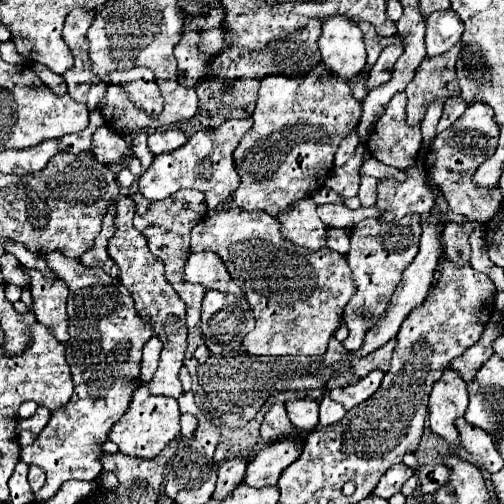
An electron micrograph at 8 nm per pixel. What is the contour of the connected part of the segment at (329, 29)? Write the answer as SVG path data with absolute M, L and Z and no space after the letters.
M330 16L322 22L322 34L318 38L322 62L330 72L344 80L358 76L366 64L366 50L362 30L348 16Z

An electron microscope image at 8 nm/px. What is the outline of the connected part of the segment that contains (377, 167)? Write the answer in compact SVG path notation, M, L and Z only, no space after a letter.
M366 158L364 164L360 166L360 176L372 176L372 178L384 178L384 176L392 176L392 178L398 178L398 180L404 180L404 172L402 170L396 170L396 168L390 168L386 164L380 164L376 162L374 158Z

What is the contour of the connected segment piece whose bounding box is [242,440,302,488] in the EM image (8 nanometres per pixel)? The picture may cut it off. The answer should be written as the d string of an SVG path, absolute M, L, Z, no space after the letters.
M278 440L276 444L258 452L258 456L248 464L242 484L252 488L276 486L278 476L288 468L302 452L302 446L292 444L292 440Z

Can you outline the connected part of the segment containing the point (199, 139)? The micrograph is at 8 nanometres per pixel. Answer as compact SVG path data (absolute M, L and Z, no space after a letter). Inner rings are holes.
M252 118L244 120L226 120L218 128L200 130L190 140L174 152L166 152L154 158L150 168L138 178L140 194L146 200L164 200L174 194L174 190L182 188L196 188L202 190L206 196L206 204L214 210L218 204L226 202L228 196L234 192L236 184L240 184L238 172L234 168L232 152L238 146L240 138L252 128Z

